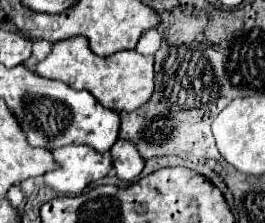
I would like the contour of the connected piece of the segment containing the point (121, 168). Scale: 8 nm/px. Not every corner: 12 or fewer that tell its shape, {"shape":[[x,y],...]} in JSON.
{"shape":[[117,139],[109,153],[121,181],[143,171],[133,143]]}

